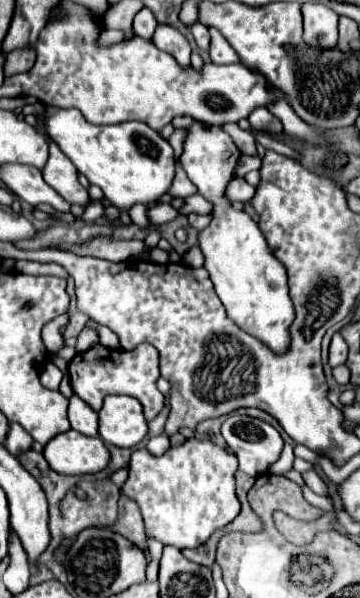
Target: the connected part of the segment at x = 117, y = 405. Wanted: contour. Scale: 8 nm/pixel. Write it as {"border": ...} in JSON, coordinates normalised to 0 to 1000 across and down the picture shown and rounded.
{"border":[[[300,661],[272,687],[272,727],[322,747],[372,747],[411,724],[389,674],[356,661]]]}

